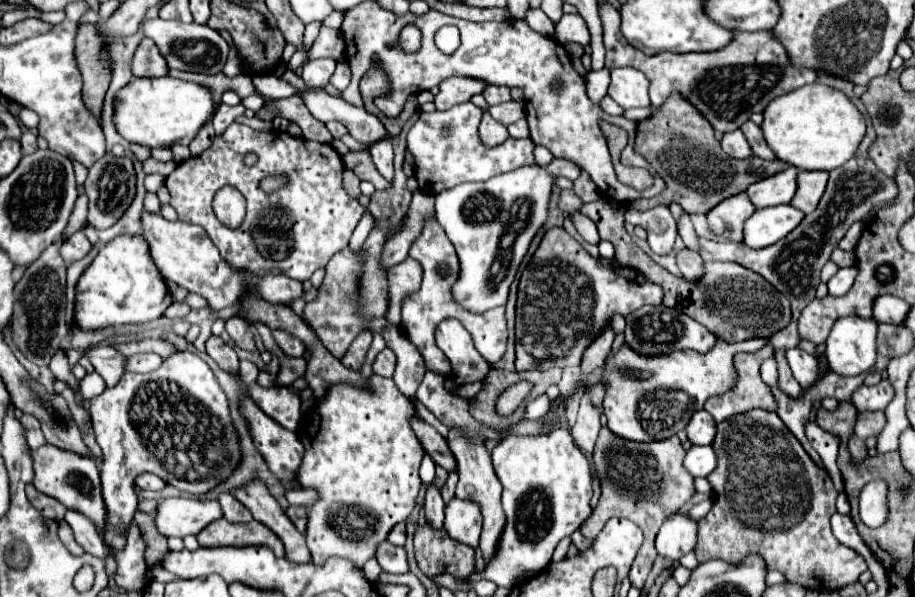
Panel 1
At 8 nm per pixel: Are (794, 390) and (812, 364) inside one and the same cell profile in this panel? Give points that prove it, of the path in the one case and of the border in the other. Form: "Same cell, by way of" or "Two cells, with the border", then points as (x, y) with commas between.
Two cells, with the border (784, 349), (788, 365), (791, 369), (791, 374), (793, 374), (793, 376), (796, 378), (796, 381), (800, 383), (804, 391)

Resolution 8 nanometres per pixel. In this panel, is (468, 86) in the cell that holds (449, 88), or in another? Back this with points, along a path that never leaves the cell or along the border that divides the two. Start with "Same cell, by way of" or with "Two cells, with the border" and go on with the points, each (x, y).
Same cell, by way of (459, 84)

